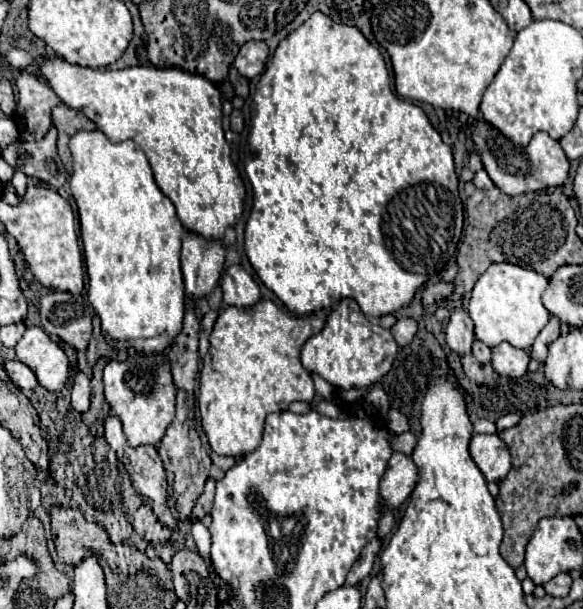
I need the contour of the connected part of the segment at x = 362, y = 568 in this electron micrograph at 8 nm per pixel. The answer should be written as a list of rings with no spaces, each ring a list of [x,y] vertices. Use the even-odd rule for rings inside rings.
[[[372,539],[372,541],[364,547],[364,551],[362,551],[360,557],[358,557],[358,561],[352,565],[352,569],[350,569],[344,585],[358,585],[364,577],[370,575],[372,565],[374,565],[374,559],[376,559],[376,553],[380,551],[380,545],[382,545],[380,539]]]

